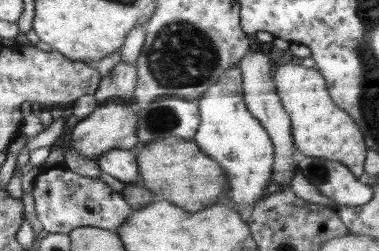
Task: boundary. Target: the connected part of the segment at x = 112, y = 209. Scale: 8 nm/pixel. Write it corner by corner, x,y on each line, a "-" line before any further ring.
51,167
44,169
37,177
31,195
34,197
35,211
42,223
43,232
68,234
77,227
101,227
116,231
134,209
125,198
109,185
69,168

